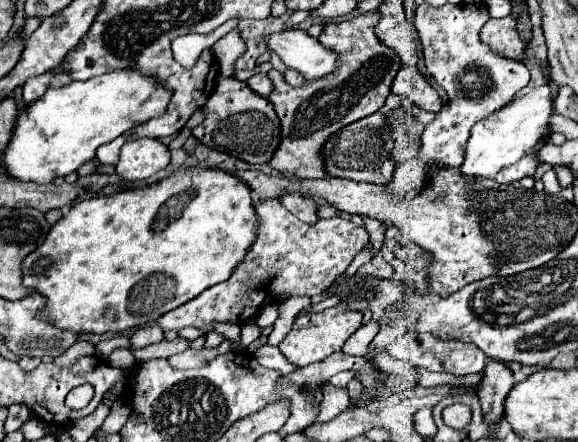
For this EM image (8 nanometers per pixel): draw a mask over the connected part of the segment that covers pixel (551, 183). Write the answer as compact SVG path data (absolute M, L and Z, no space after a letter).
M551 167L549 171L545 171L545 173L543 173L541 181L545 183L545 191L549 191L551 195L561 193L561 185L559 185L559 181L557 181L557 173L555 173L555 169L553 169L553 167Z

